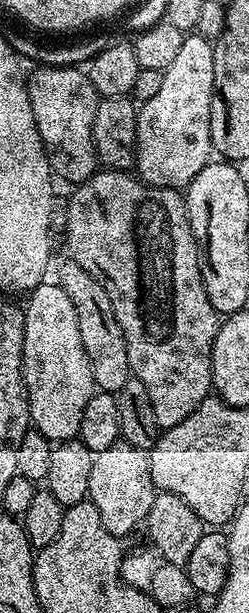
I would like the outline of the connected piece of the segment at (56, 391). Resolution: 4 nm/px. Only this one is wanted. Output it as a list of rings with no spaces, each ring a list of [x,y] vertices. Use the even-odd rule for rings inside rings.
[[[44,281],[33,291],[29,292],[27,303],[24,303],[24,345],[22,346],[22,379],[26,382],[26,400],[30,402],[30,421],[33,430],[39,431],[42,436],[50,440],[51,444],[57,445],[66,442],[67,439],[78,439],[80,421],[84,417],[84,409],[88,401],[96,393],[94,378],[92,377],[92,365],[88,361],[88,353],[84,353],[84,341],[80,341],[80,325],[76,325],[76,308],[64,293],[62,286],[56,281]]]

